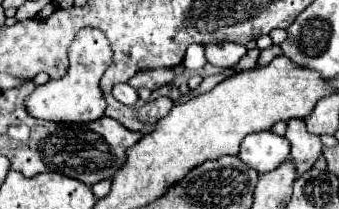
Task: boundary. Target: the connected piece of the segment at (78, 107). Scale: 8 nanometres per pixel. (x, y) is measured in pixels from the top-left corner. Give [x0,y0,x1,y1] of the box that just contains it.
[27,28,113,122]

